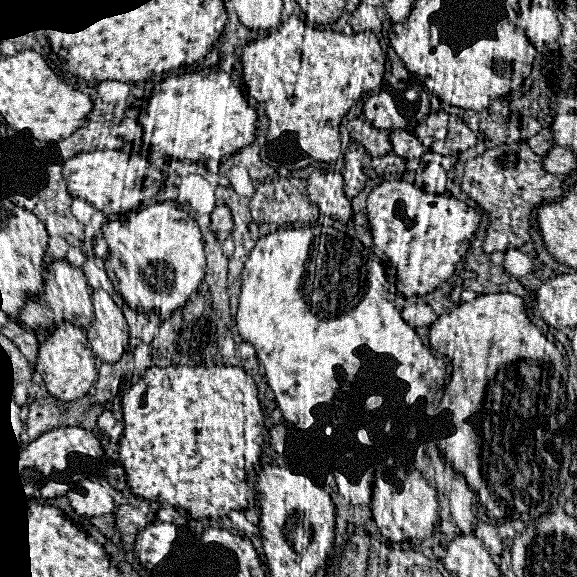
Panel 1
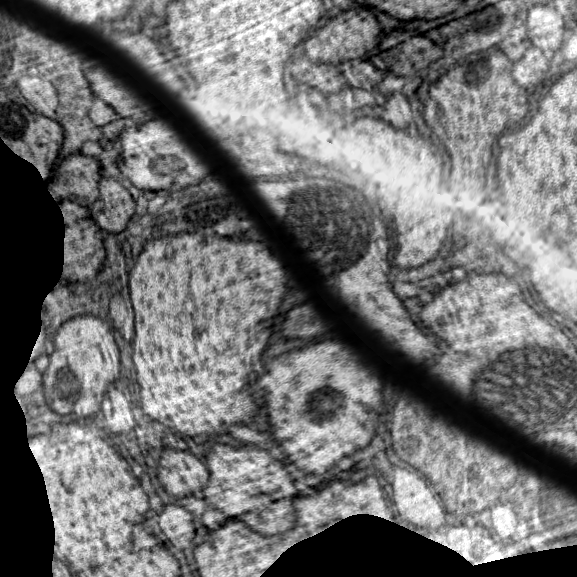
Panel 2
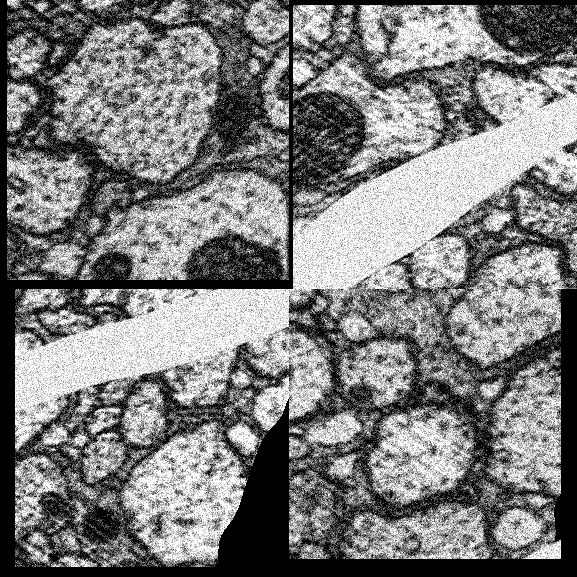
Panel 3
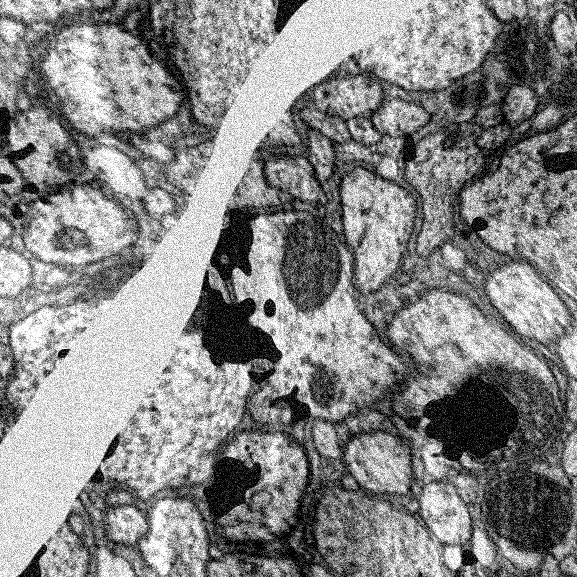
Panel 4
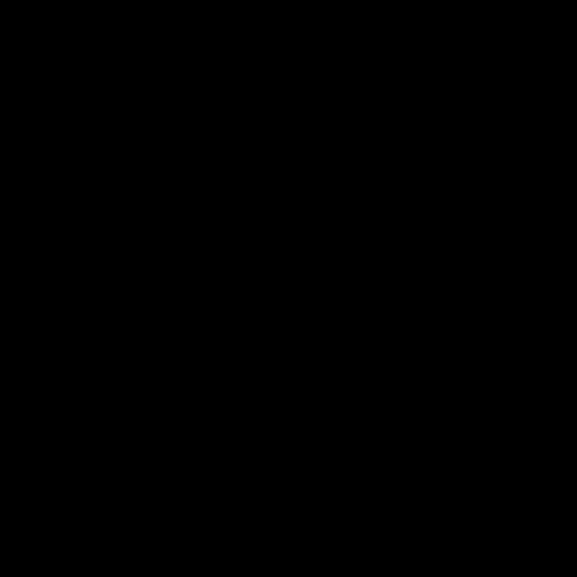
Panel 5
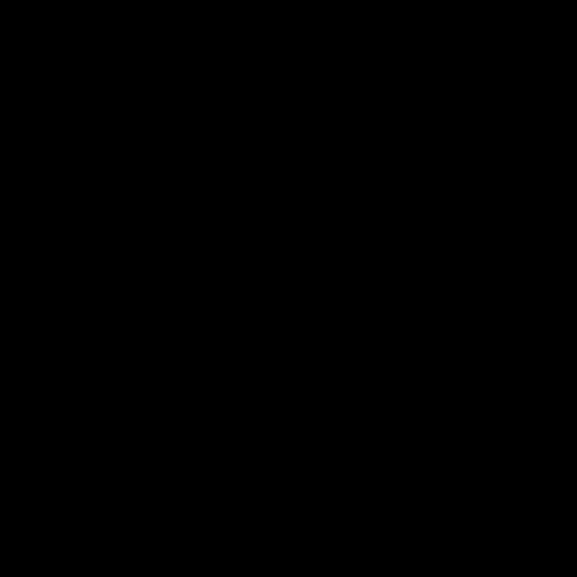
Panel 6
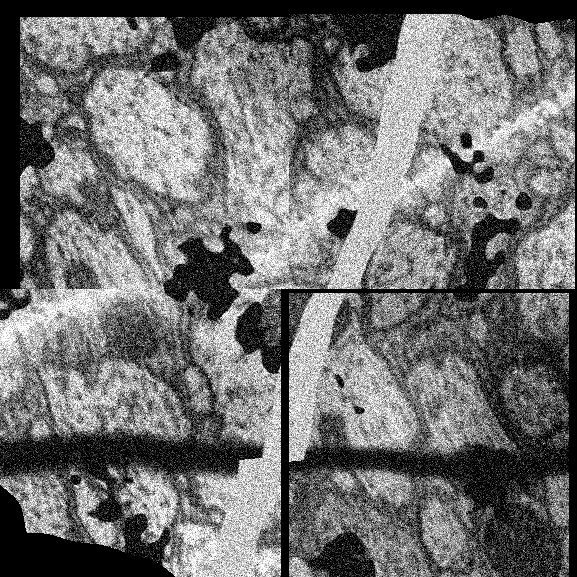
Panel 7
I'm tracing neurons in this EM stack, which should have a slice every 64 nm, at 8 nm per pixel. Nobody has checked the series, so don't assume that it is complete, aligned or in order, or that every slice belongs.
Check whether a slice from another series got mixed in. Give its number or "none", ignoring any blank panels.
none

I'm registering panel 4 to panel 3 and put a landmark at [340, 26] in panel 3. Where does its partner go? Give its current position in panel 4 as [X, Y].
[370, 425]

